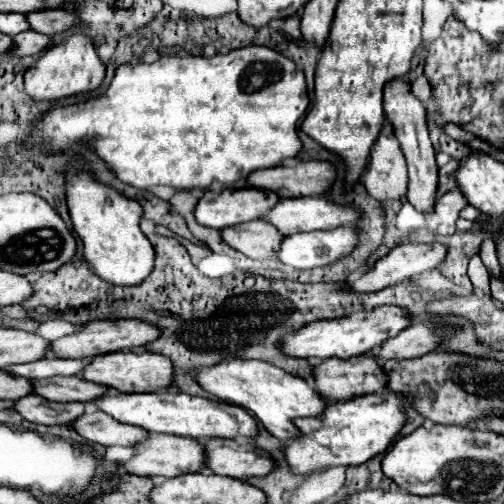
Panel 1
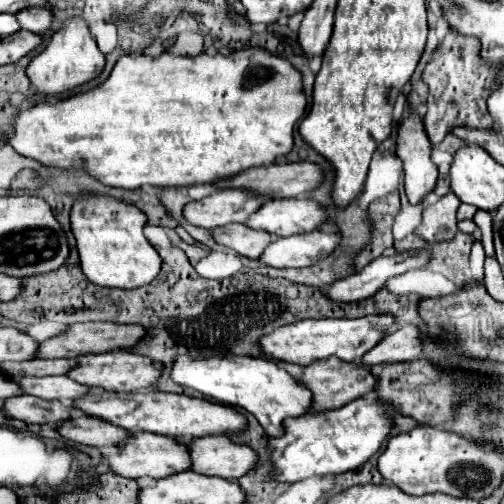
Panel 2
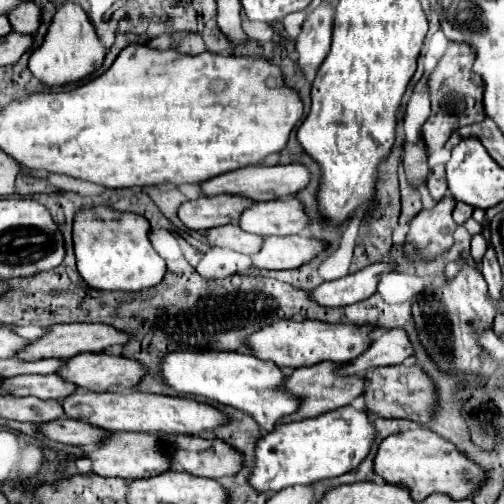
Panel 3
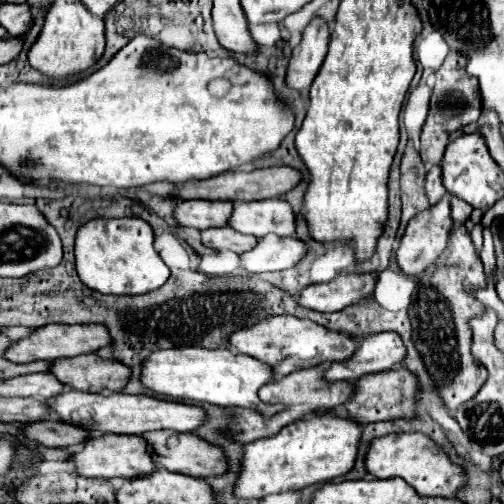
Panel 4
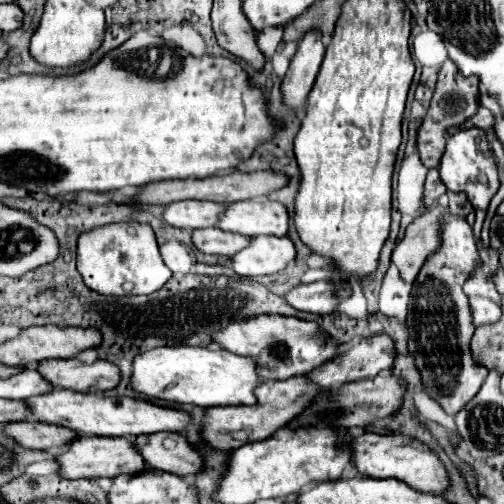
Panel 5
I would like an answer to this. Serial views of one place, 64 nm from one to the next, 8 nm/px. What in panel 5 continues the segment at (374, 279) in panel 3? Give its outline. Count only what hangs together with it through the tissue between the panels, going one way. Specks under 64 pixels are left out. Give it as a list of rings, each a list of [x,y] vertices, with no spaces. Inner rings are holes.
[[[324,280],[324,282],[312,282],[312,284],[300,284],[290,288],[284,294],[284,300],[302,312],[312,312],[312,314],[330,314],[334,312],[334,308],[352,294],[352,288],[344,288],[340,290],[340,294],[336,296],[332,292],[332,286]]]

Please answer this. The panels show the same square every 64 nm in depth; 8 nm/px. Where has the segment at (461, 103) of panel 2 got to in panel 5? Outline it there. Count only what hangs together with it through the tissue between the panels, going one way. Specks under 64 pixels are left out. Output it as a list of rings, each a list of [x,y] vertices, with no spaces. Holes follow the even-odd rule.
[[[446,60],[440,74],[438,74],[438,84],[434,90],[434,98],[430,104],[430,110],[426,118],[422,120],[416,136],[416,148],[420,154],[420,160],[426,168],[436,168],[440,164],[442,152],[444,152],[444,140],[446,140],[446,128],[454,124],[462,124],[476,112],[476,94],[478,94],[478,80],[476,76],[464,78],[458,68],[452,64],[452,60]]]

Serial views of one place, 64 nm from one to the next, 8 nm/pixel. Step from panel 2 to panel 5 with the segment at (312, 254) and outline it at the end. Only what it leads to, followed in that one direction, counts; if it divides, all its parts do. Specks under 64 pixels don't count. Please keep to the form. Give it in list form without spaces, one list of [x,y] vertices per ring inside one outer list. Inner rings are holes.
[[[254,236],[250,244],[230,258],[230,268],[242,278],[276,274],[296,256],[294,244],[284,236]]]

